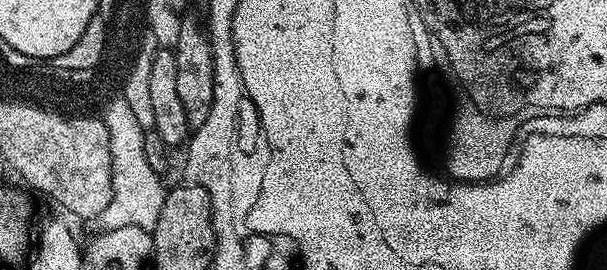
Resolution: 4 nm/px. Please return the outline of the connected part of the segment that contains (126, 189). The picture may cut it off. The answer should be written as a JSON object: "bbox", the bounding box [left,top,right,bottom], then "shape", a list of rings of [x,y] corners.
{"bbox":[98,105,166,232],"shape":[[[117,105],[112,107],[108,115],[109,131],[112,131],[112,150],[115,162],[112,164],[112,196],[106,209],[98,217],[100,231],[123,229],[126,225],[134,225],[138,229],[152,232],[158,225],[158,217],[162,211],[166,186],[164,179],[150,164],[146,162],[146,145],[144,144],[145,130],[136,126],[135,119],[128,107]]]}

